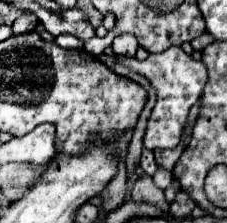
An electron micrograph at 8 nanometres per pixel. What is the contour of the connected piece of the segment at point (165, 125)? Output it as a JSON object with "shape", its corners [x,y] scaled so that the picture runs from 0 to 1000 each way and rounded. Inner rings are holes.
{"shape":[[[749,211],[714,238],[670,238],[652,247],[643,274],[608,274],[608,265],[573,265],[573,256],[463,247],[449,238],[432,265],[471,300],[498,305],[507,291],[555,291],[581,300],[590,318],[626,327],[670,390],[696,417],[687,471],[670,489],[670,516],[652,534],[652,578],[643,578],[643,614],[630,619],[630,655],[652,668],[687,668],[687,659],[722,659],[722,668],[767,668],[793,641],[793,605],[828,525],[837,480],[881,444],[890,399],[916,363],[916,327],[890,274],[855,274],[828,238],[811,238],[802,211]],[[775,543],[784,543],[784,614],[775,614]]]}

